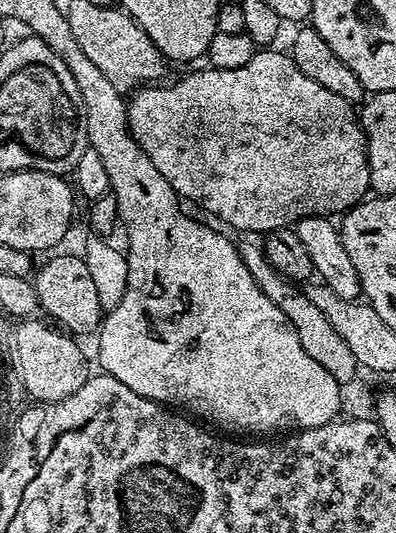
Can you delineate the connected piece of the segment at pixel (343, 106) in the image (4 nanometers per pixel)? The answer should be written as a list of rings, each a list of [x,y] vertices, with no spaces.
[[[277,48],[257,49],[255,56],[242,64],[242,68],[226,68],[225,70],[214,70],[203,68],[188,74],[185,78],[177,80],[173,86],[165,84],[149,84],[137,89],[127,99],[128,104],[128,131],[132,139],[150,156],[154,168],[166,176],[170,188],[181,199],[189,198],[197,202],[204,210],[209,210],[216,218],[221,218],[228,226],[233,226],[233,231],[248,231],[260,235],[269,234],[272,230],[283,230],[291,227],[299,218],[323,214],[325,216],[340,216],[352,209],[357,202],[361,201],[369,193],[368,185],[368,148],[364,141],[364,132],[360,129],[357,111],[353,103],[342,100],[342,96],[334,96],[322,84],[310,80],[294,64],[291,53],[284,54]]]

